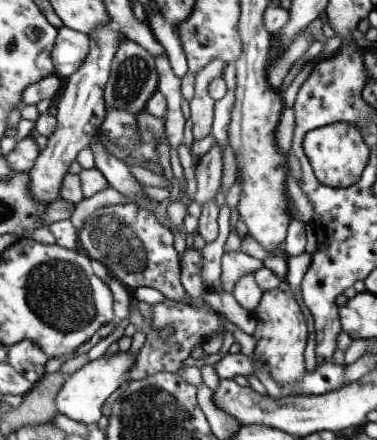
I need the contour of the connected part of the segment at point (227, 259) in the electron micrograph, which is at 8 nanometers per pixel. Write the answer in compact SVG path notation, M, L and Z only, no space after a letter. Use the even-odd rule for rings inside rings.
M230 251L229 253L222 254L220 266L221 288L227 293L232 293L235 281L241 275L245 275L245 273L249 273L249 271L255 272L257 269L263 267L263 261L246 256L241 251Z

